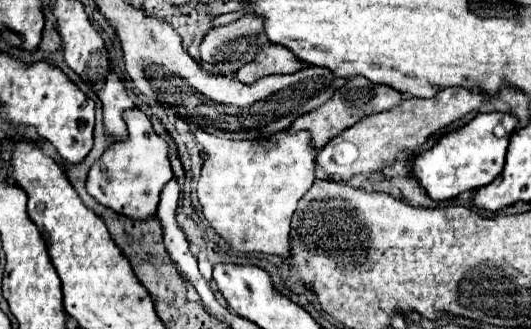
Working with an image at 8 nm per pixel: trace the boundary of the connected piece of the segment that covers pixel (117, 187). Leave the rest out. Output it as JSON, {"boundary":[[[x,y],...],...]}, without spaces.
{"boundary":[[[131,109],[125,113],[125,123],[129,127],[129,139],[115,141],[103,157],[93,163],[87,177],[87,193],[115,213],[145,221],[155,217],[163,185],[173,179],[173,171],[167,159],[167,143],[153,131],[147,115]]]}

